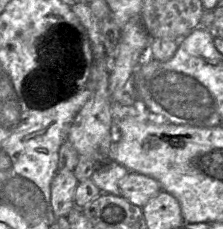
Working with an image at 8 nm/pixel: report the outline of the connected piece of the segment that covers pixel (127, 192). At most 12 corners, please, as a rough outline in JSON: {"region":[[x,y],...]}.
{"region":[[132,171],[122,197],[141,208],[162,190],[152,177]]}

